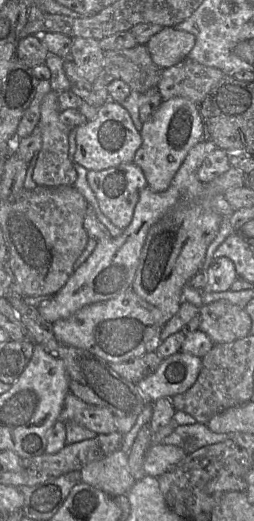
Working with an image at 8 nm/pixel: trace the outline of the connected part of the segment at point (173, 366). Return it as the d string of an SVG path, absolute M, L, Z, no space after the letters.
M180 351L163 359L158 369L137 386L148 403L172 398L194 385L201 368L201 358Z

